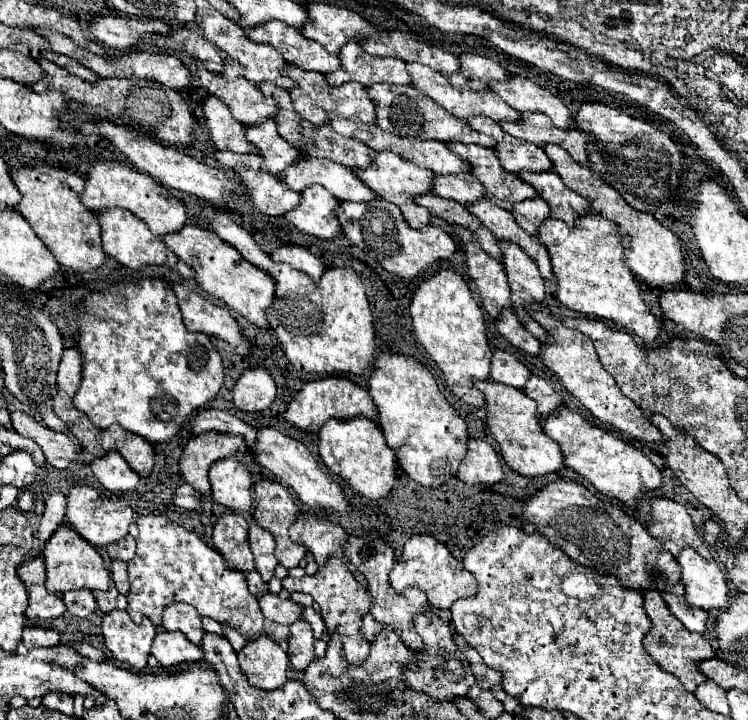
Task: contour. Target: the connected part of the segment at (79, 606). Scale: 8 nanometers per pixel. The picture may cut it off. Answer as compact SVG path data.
M71 590L71 592L65 592L63 594L63 602L65 602L67 612L71 612L77 618L87 618L97 608L95 596L89 590Z

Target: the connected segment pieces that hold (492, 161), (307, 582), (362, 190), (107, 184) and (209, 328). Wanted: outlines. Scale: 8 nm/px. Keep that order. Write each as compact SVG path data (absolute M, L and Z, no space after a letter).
M449 142L447 148L471 166L471 174L485 186L489 196L503 200L507 204L515 204L537 196L531 184L525 184L521 178L517 178L517 174L505 172L501 168L493 148L459 142Z
M331 557L325 562L325 568L319 568L315 576L303 576L303 578L283 578L281 580L283 588L289 592L307 592L313 596L313 600L319 604L319 608L325 612L325 628L329 634L337 632L343 642L343 652L345 660L355 666L363 664L369 658L369 648L371 644L365 640L361 634L361 620L367 612L371 612L371 594L353 578L349 572L347 564L341 562L339 558Z
M301 156L293 168L287 168L277 176L283 180L291 190L301 192L303 188L311 184L321 184L327 188L337 200L351 200L351 202L369 202L377 198L373 190L369 190L355 174L351 168L345 168L333 160L325 158L309 158Z
M93 162L89 166L89 172L85 174L85 188L79 198L85 208L95 212L101 208L123 208L133 212L159 238L177 232L187 224L183 204L167 188L157 184L151 176L135 172L121 162Z
M172 284L174 294L177 296L180 312L188 330L213 334L225 340L239 356L249 356L253 344L241 334L239 324L225 308L219 308L197 294L189 292L182 284Z

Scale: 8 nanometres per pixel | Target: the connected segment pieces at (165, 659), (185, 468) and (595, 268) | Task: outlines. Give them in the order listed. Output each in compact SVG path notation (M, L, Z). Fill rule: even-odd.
M159 632L155 636L151 654L157 658L157 662L163 668L177 666L183 662L201 662L203 650L195 644L191 644L181 632Z
M205 432L191 438L179 458L179 468L185 478L197 492L209 494L209 466L221 458L237 454L243 444L243 436L229 436L221 432Z
M585 214L575 220L573 226L557 218L545 220L537 236L545 244L553 274L557 280L555 298L569 310L575 310L589 318L611 320L623 326L627 332L639 336L643 344L653 344L659 336L659 320L649 312L639 296L639 284L633 272L623 262L623 240L619 238L617 224L605 220L599 214Z

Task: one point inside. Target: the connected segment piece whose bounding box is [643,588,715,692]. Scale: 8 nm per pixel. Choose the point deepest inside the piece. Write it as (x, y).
(676, 649)

